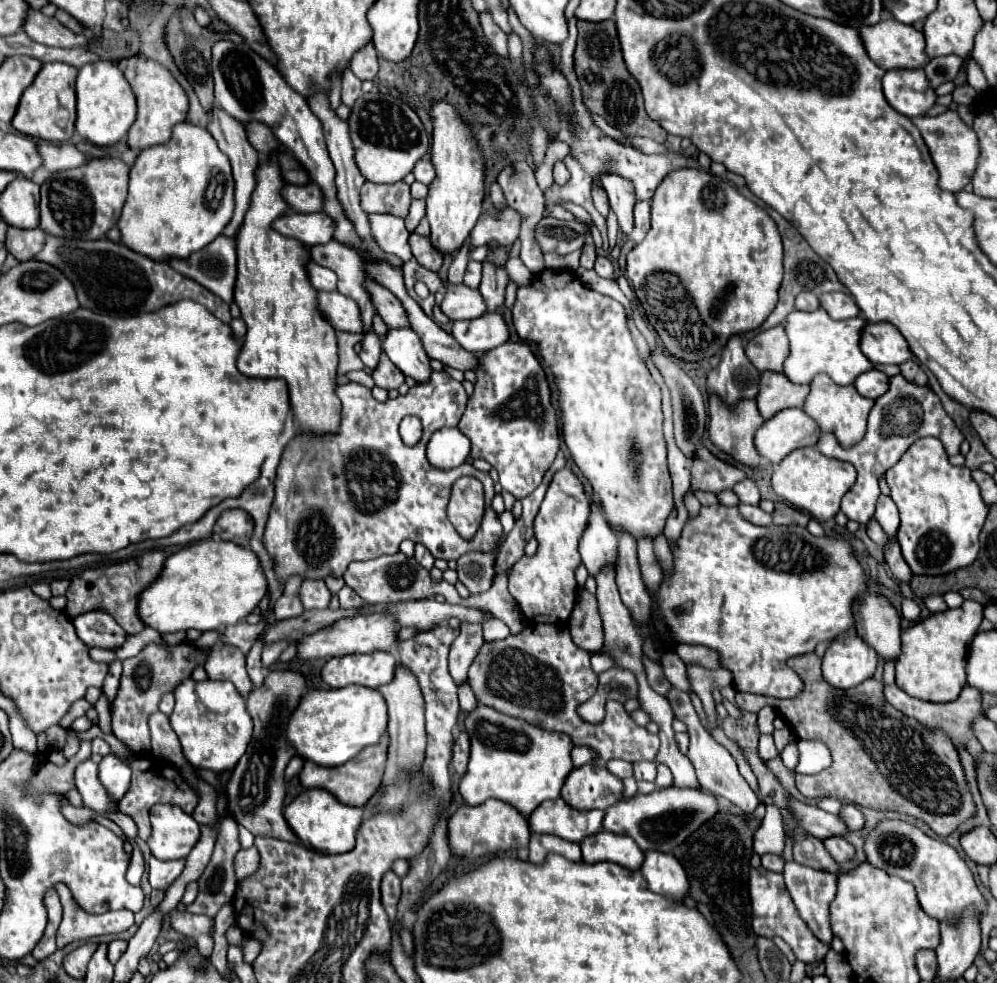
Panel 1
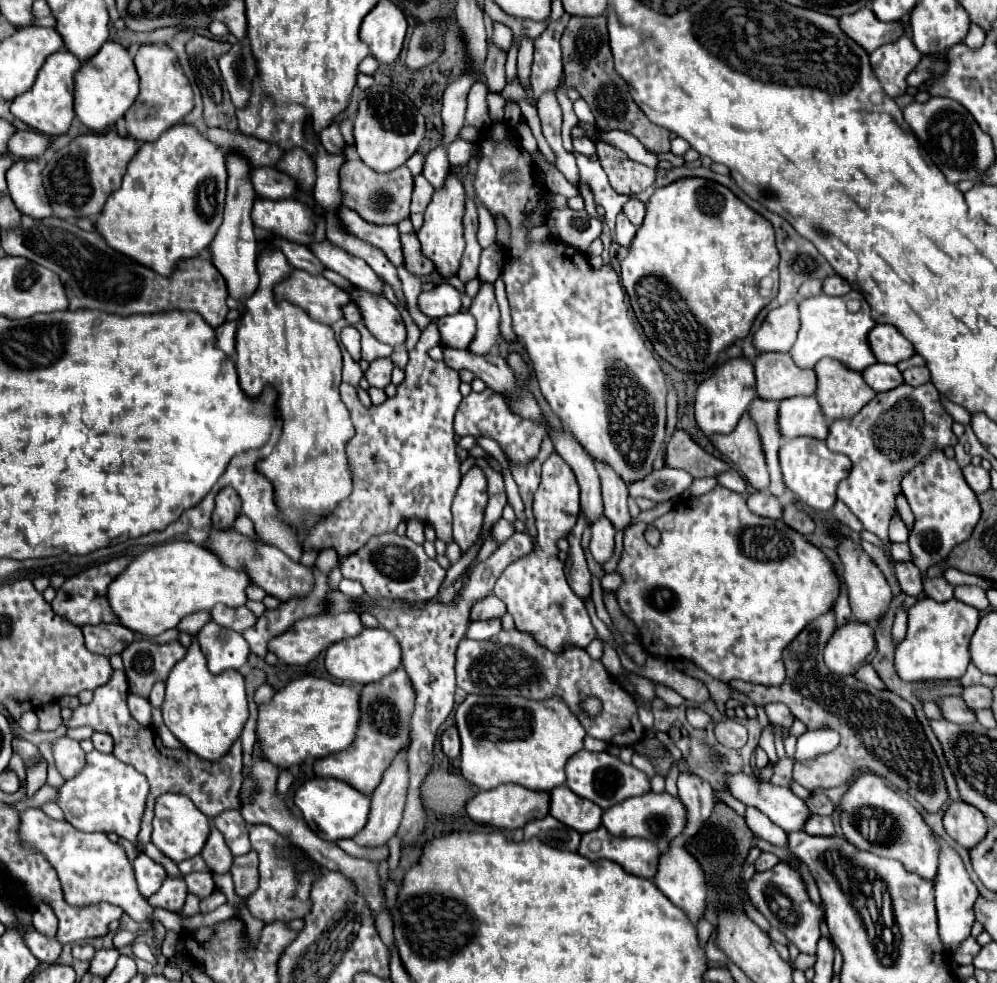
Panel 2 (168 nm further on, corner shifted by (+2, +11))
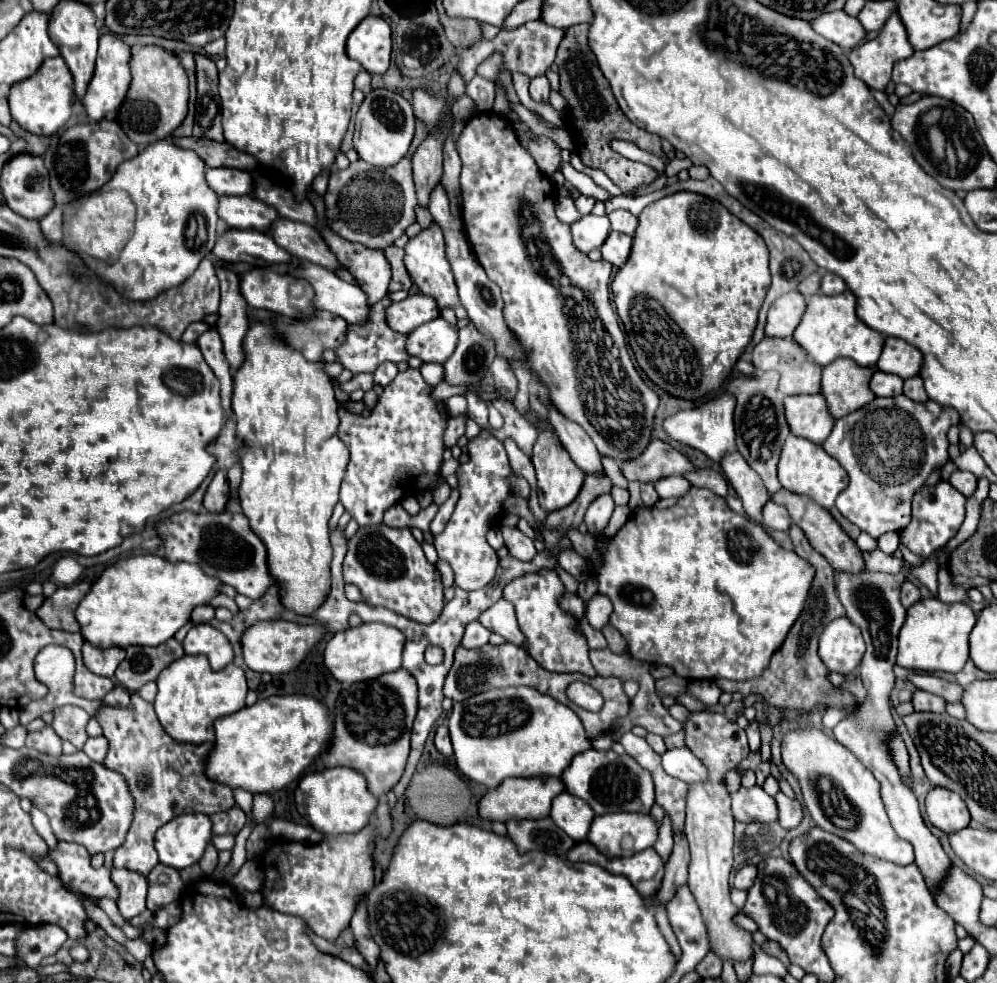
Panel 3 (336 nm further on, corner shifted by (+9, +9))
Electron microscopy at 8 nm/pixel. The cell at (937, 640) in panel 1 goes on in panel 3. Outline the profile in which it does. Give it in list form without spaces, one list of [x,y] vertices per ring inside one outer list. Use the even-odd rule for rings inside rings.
[[[939,598],[919,600],[907,610],[907,620],[899,632],[897,666],[919,672],[951,672],[963,670],[969,660],[969,632],[975,626],[975,614],[967,604],[945,604]]]

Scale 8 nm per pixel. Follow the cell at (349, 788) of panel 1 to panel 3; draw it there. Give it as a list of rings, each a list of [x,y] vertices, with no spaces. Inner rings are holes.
[[[403,668],[343,688],[335,704],[335,730],[331,746],[327,752],[321,754],[325,768],[355,768],[367,778],[367,786],[375,796],[387,794],[403,776],[417,710],[417,680],[409,676],[409,672],[405,672]]]

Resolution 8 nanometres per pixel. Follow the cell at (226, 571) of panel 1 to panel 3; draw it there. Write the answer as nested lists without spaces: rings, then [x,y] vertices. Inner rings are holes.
[[[137,554],[115,562],[93,580],[75,618],[81,626],[83,640],[95,648],[159,646],[189,622],[195,606],[217,596],[219,586],[219,580],[203,576],[203,572],[189,562],[171,564],[157,554]]]

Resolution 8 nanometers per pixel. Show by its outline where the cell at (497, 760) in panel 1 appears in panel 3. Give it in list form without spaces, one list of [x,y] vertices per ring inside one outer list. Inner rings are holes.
[[[529,686],[497,688],[497,690],[471,696],[465,702],[455,702],[447,718],[447,724],[451,730],[457,768],[461,770],[463,776],[487,788],[497,788],[509,776],[521,776],[521,778],[561,776],[561,772],[569,766],[575,754],[591,748],[591,740],[585,734],[585,728],[577,718],[577,714],[573,714],[569,706]]]

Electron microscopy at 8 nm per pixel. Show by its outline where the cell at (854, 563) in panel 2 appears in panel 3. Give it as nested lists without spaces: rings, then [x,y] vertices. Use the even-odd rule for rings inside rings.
[[[785,488],[777,490],[777,492],[771,496],[771,500],[773,500],[775,504],[781,504],[781,506],[787,508],[787,512],[789,512],[793,524],[797,524],[797,526],[805,532],[809,544],[811,544],[817,552],[821,552],[821,554],[829,560],[829,564],[831,564],[835,570],[857,572],[857,568],[865,568],[865,562],[863,562],[863,556],[861,556],[859,548],[857,548],[855,542],[843,532],[843,528],[833,520],[833,516],[829,514],[829,510],[825,510],[825,508],[821,508],[819,504],[815,504],[813,500],[809,500],[809,496],[793,494],[793,492],[785,490]]]

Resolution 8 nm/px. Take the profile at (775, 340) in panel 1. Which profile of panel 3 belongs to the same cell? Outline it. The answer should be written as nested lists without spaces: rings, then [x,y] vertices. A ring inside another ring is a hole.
[[[797,290],[783,294],[767,314],[765,336],[791,336],[805,314],[805,296]]]

